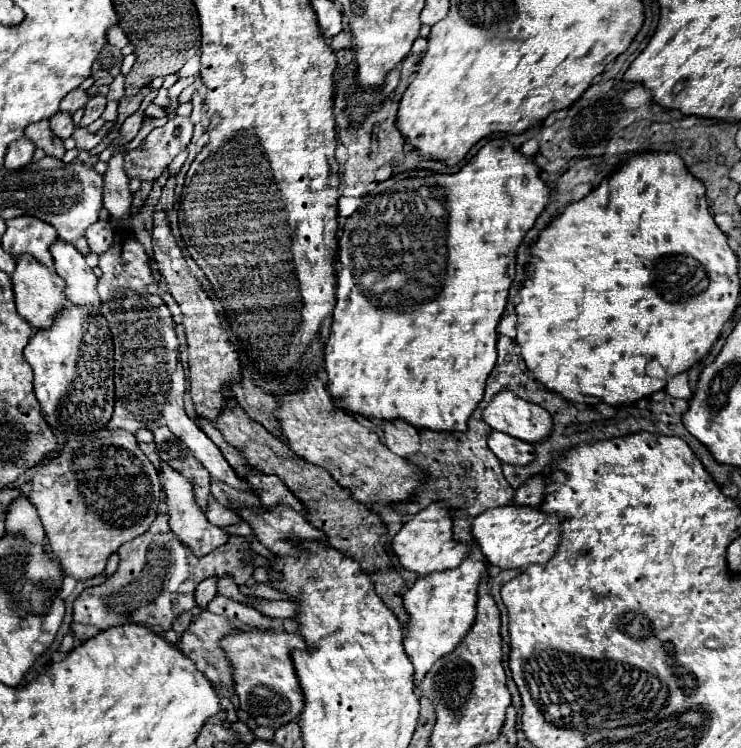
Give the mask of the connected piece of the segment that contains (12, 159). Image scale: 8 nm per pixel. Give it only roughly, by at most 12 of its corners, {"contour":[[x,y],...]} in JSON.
{"contour":[[28,138],[16,140],[6,154],[8,170],[32,162],[34,144]]}

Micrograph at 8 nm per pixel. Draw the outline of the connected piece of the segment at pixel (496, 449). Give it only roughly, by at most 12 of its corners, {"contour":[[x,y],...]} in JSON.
{"contour":[[492,430],[488,446],[504,464],[526,466],[532,444]]}

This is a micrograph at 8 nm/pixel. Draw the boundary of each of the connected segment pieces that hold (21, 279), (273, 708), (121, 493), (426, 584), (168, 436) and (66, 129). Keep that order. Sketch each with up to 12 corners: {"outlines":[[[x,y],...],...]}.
{"outlines":[[[32,256],[12,274],[18,314],[48,330],[66,308],[64,280]],[[244,630],[222,648],[258,726],[300,716],[292,650],[302,636]],[[134,434],[70,436],[32,476],[50,552],[88,580],[158,514]],[[468,556],[404,594],[404,650],[422,678],[476,616],[492,564]],[[168,428],[154,430],[162,460],[192,482],[206,512],[210,474]],[[58,112],[50,128],[62,140],[74,132],[72,116]]]}

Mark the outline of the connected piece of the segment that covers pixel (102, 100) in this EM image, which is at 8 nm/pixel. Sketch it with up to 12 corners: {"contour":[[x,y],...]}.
{"contour":[[94,94],[88,98],[84,108],[82,124],[100,118],[106,108],[104,94]]}

